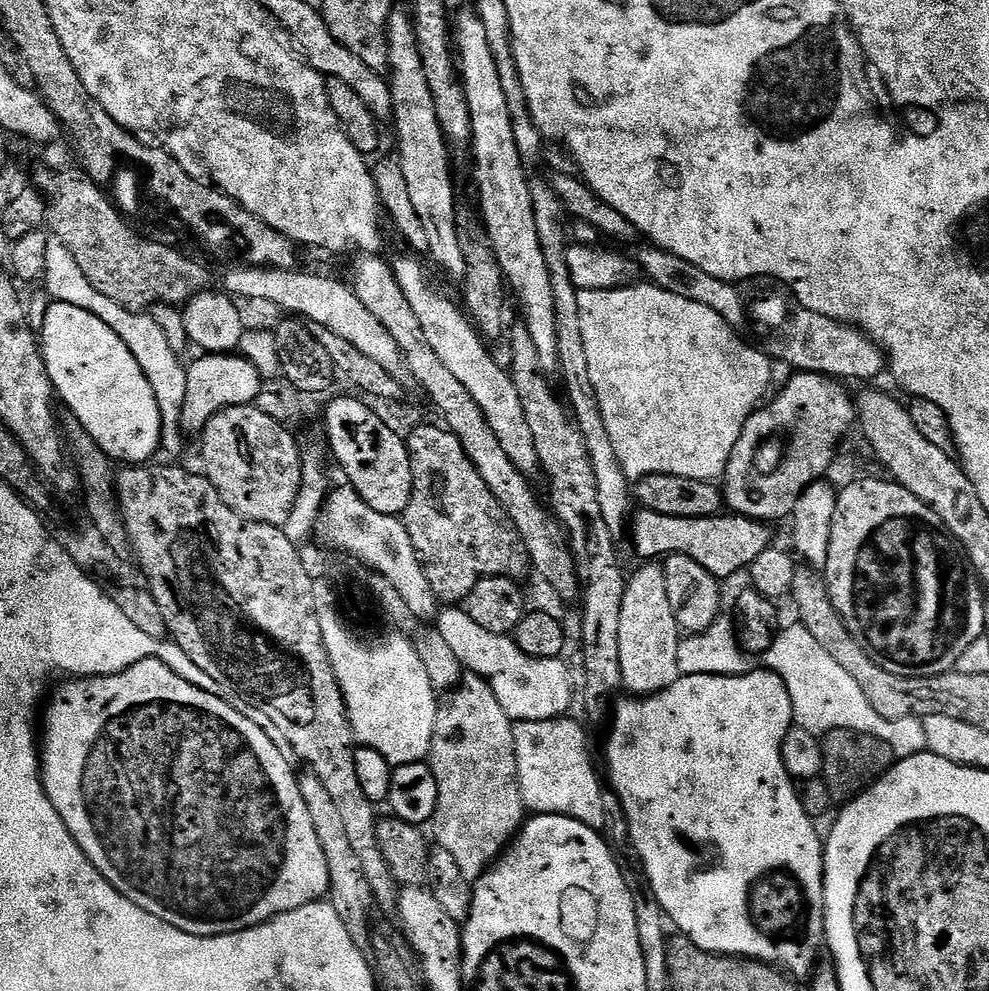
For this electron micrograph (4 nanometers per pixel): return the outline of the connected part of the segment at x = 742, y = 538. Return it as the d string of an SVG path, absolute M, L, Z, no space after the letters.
M662 514L662 557L694 558L698 566L724 582L727 581L727 576L732 576L743 568L744 571L751 569L754 558L758 558L762 550L773 547L772 532L768 528L771 527L765 521L735 514L721 514L710 518L674 518L670 514Z

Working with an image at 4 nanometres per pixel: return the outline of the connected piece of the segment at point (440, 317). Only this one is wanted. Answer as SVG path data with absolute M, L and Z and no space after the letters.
M407 255L391 261L392 272L396 276L398 286L402 288L402 294L406 294L406 302L410 302L410 307L414 310L414 315L418 318L419 325L422 326L422 334L426 334L426 342L430 342L434 354L438 354L438 358L442 358L442 366L446 366L450 370L450 374L454 374L454 378L458 378L458 382L462 382L462 386L466 388L466 394L470 394L470 398L474 400L478 410L484 415L490 430L494 432L494 438L498 440L498 446L502 446L502 451L506 454L506 458L510 458L510 462L514 464L525 478L532 478L532 475L537 475L540 459L538 458L538 450L534 450L534 438L531 436L530 426L526 422L526 413L522 411L522 398L518 398L518 390L514 390L514 382L511 375L505 369L503 372L500 369L499 362L488 353L486 348L488 346L480 333L472 327L472 322L468 319L463 307L457 301L455 304L454 301L447 300L428 281L427 276L424 274L423 266L416 261L419 259L415 255Z

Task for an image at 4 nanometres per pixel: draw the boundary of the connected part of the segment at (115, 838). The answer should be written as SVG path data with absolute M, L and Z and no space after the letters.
M151 658L138 662L118 674L109 676L85 676L72 678L51 693L42 712L42 747L39 749L40 770L44 789L58 810L58 818L66 822L66 830L78 842L78 846L90 858L90 862L100 871L102 878L114 886L134 906L142 906L146 914L170 922L178 930L195 936L221 936L231 932L241 932L273 920L278 914L298 910L298 906L315 904L328 895L330 870L326 870L326 857L322 854L322 845L318 842L318 833L314 830L310 813L306 811L306 802L302 802L302 790L297 773L292 773L289 757L278 754L278 746L262 734L259 726L254 726L250 718L238 714L234 706L190 686L186 678L174 674L170 666Z

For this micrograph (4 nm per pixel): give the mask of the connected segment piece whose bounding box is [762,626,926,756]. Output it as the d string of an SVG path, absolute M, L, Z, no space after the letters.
M802 626L788 628L779 633L768 652L762 656L763 667L776 672L786 682L786 690L792 703L792 718L799 727L822 736L830 730L849 728L855 732L868 732L881 738L892 747L894 756L899 752L910 752L912 755L926 750L926 732L924 723L919 717L910 719L888 720L866 702L862 686L838 666L818 641L810 635L810 630Z

